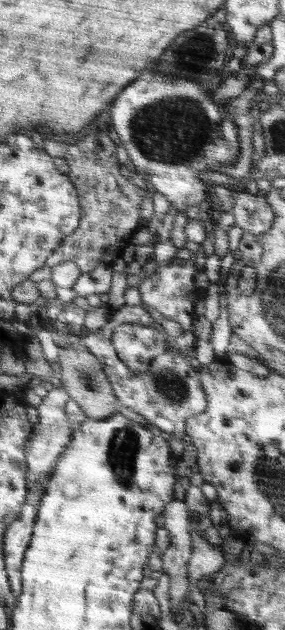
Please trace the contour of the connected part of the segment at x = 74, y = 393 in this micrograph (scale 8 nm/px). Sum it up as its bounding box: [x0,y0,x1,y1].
[59,337,118,421]

